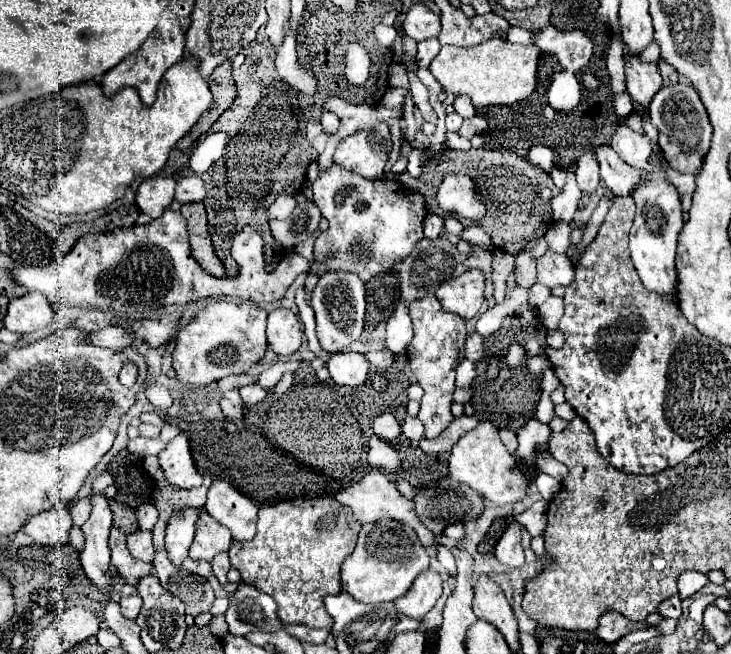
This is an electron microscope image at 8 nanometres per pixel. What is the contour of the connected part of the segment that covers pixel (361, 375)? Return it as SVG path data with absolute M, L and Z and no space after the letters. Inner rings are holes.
M336 352L328 358L326 366L330 370L330 378L348 388L362 386L370 374L370 362L358 352Z

